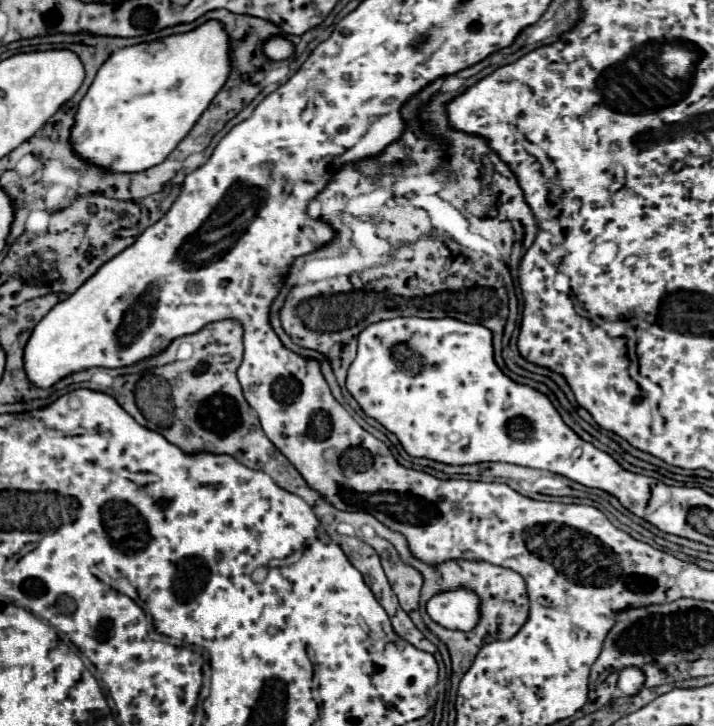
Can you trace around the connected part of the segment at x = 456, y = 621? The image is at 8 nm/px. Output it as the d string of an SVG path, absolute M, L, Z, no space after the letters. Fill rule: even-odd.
M465 588L439 592L427 602L427 614L443 628L471 632L479 622L479 600L475 592Z

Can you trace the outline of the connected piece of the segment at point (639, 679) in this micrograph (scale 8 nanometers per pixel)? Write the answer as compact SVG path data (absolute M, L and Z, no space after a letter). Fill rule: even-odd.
M629 666L629 668L625 668L625 670L619 674L619 688L621 688L625 694L633 696L633 694L637 694L639 688L643 686L643 680L645 680L643 672L641 672L639 668L635 668L635 666Z

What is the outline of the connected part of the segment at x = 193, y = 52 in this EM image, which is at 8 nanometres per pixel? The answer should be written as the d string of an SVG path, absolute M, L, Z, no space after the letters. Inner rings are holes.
M207 20L191 32L115 50L99 68L91 88L79 104L71 130L71 144L77 156L113 172L143 172L161 164L207 110L215 94L227 82L229 72L231 48L227 48L227 30L219 20Z

